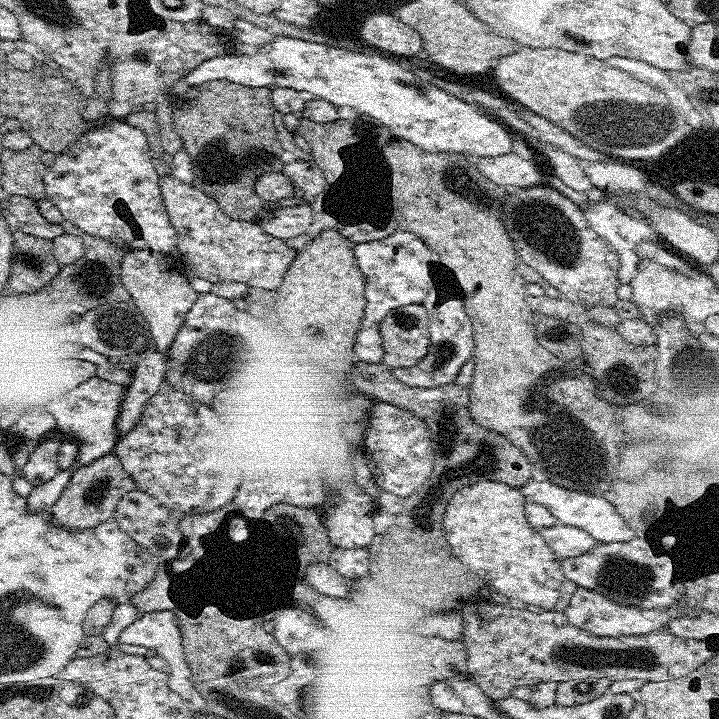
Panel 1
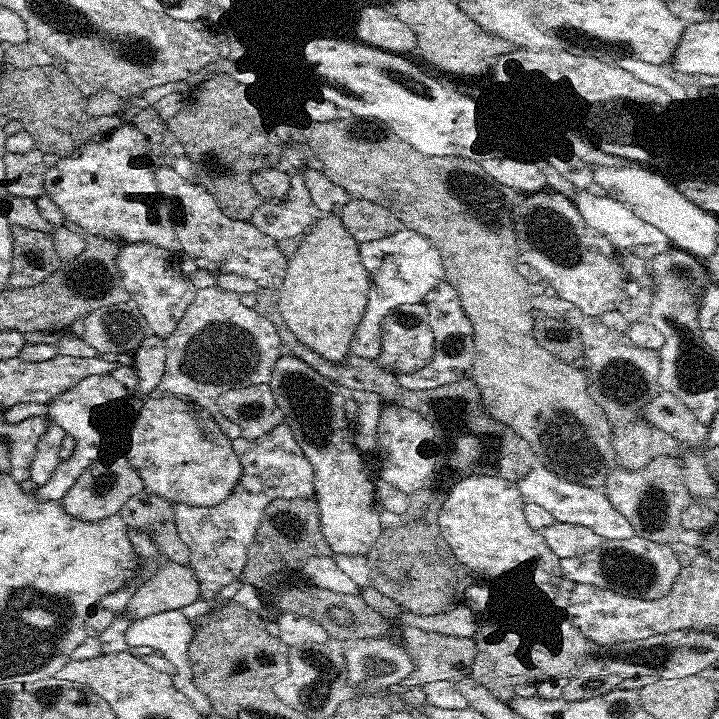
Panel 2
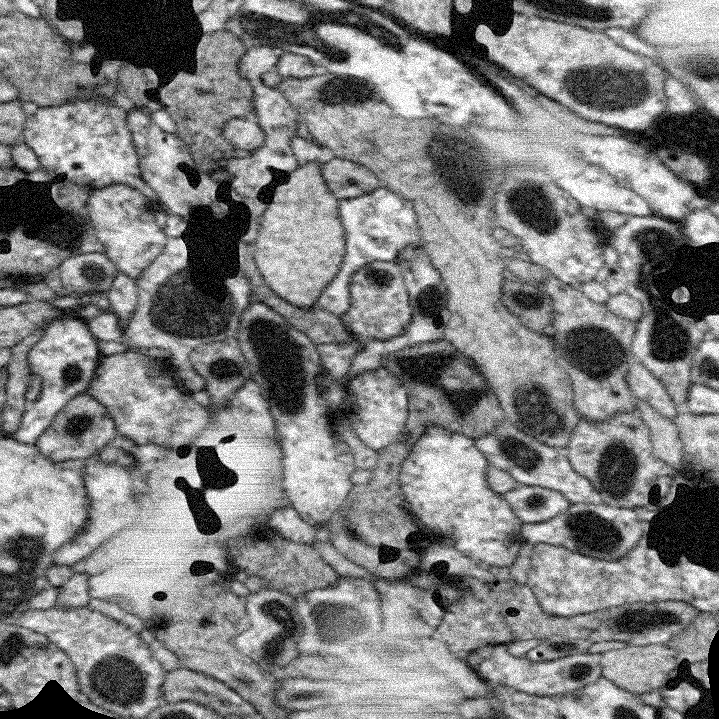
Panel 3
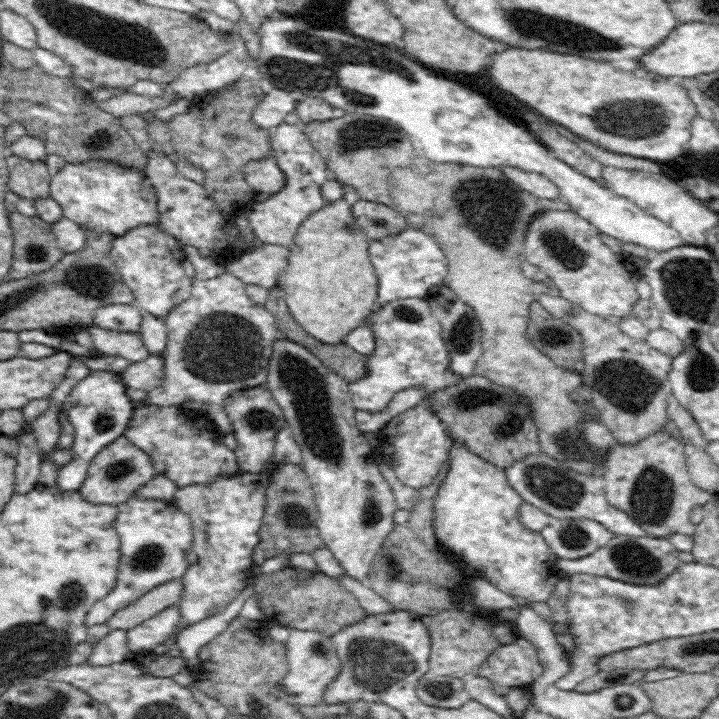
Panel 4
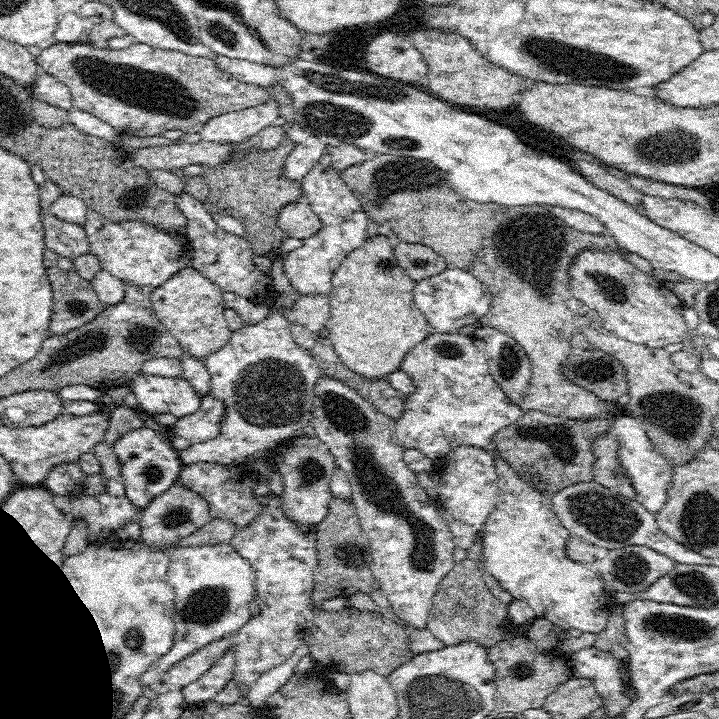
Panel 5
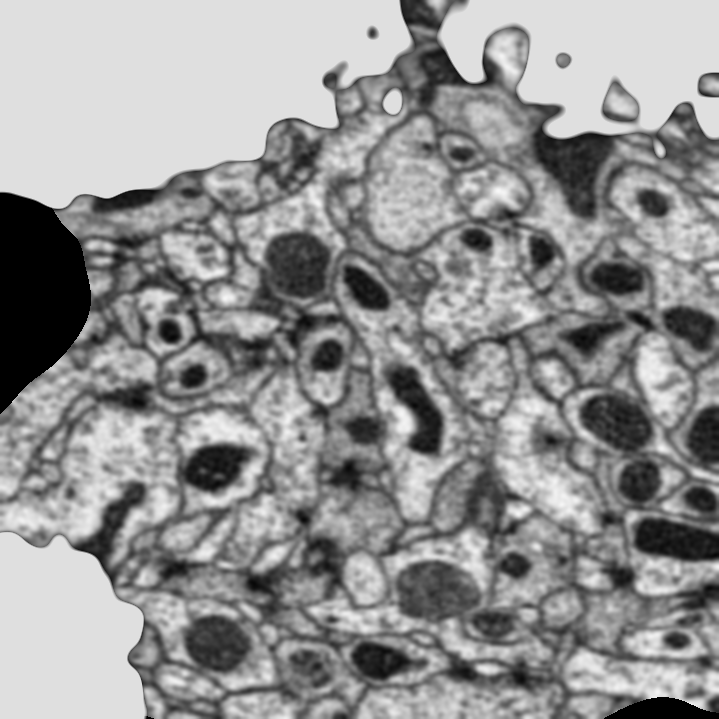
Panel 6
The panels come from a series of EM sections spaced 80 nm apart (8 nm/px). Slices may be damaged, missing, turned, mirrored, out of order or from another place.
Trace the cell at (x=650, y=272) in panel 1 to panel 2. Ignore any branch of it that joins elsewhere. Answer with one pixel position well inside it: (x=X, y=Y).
(x=714, y=299)

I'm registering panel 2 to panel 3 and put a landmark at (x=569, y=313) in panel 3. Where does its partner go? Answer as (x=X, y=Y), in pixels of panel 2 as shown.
(x=599, y=347)

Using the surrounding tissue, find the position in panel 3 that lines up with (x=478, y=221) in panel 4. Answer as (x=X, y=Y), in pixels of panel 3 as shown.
(x=453, y=183)

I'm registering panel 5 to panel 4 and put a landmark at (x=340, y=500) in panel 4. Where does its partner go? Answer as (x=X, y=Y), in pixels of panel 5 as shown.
(x=392, y=543)

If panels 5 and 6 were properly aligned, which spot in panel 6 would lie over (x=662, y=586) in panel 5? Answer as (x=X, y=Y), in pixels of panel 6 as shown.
(x=665, y=500)

